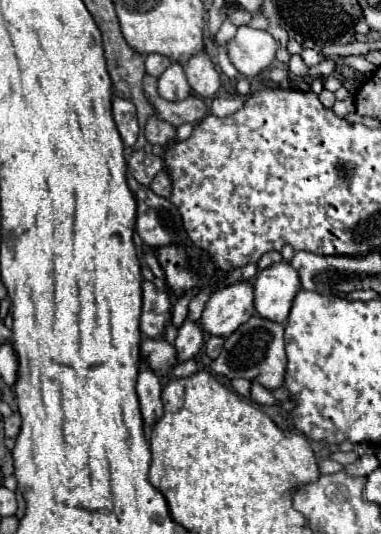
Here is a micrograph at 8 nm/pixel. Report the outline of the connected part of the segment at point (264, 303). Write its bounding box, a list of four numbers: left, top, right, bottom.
[252,261,300,323]

